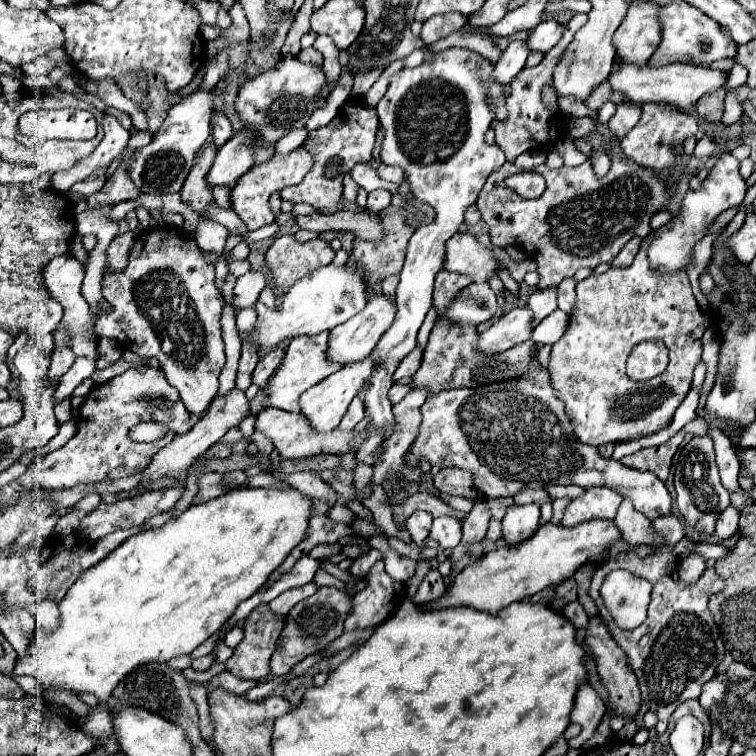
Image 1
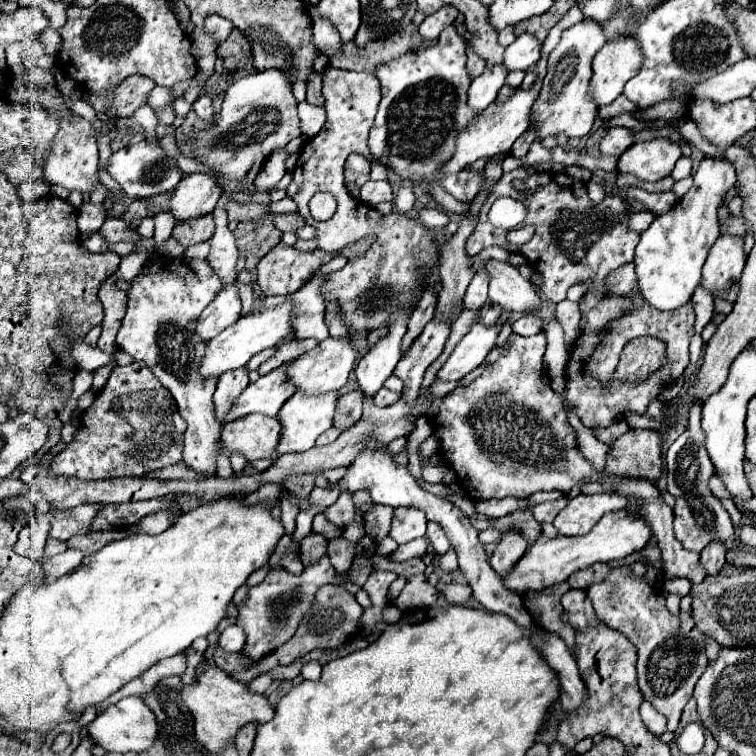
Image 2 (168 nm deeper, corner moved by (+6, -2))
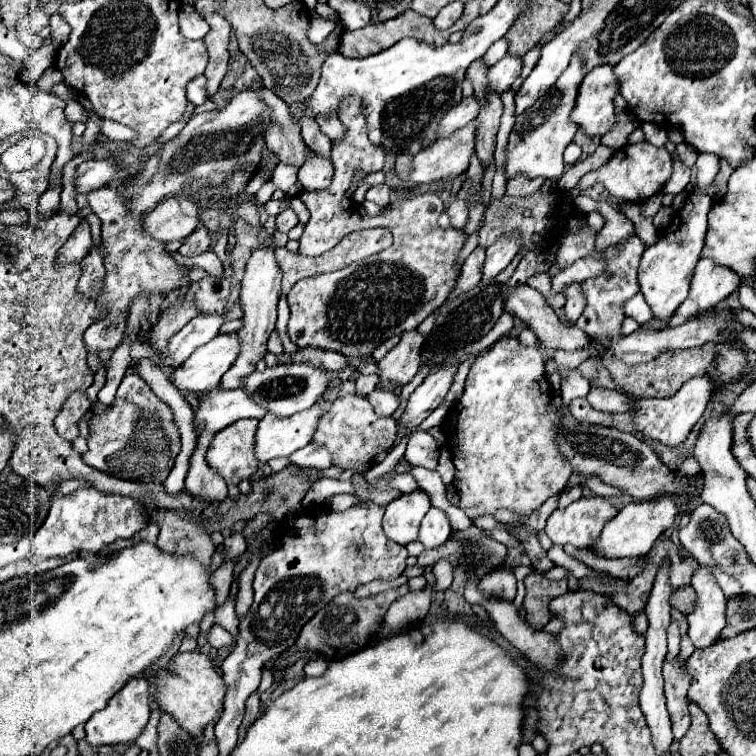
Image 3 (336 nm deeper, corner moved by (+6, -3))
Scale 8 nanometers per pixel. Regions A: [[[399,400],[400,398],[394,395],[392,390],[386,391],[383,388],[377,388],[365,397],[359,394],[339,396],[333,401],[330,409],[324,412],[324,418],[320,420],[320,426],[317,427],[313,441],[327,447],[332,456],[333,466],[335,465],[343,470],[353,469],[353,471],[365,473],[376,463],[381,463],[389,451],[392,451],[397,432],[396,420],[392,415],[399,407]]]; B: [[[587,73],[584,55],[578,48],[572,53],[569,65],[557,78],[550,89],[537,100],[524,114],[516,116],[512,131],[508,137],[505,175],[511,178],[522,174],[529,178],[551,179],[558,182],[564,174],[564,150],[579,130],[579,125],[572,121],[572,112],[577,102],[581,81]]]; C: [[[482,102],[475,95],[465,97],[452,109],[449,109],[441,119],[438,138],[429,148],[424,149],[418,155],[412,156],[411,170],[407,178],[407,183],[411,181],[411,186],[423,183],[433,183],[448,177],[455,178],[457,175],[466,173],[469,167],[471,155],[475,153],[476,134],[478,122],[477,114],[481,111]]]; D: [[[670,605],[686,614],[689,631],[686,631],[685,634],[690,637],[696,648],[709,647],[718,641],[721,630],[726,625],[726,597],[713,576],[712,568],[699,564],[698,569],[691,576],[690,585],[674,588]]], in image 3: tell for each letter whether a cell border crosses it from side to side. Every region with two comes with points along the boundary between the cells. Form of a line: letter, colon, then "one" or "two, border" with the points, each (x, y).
A: two, border (366, 396), (368, 402), (378, 414), (381, 416), (391, 416)
B: one
C: two, border (475, 120), (471, 120), (465, 126), (461, 126), (448, 135), (438, 138)
D: two, border (689, 585), (695, 591), (696, 600), (692, 611), (686, 614)

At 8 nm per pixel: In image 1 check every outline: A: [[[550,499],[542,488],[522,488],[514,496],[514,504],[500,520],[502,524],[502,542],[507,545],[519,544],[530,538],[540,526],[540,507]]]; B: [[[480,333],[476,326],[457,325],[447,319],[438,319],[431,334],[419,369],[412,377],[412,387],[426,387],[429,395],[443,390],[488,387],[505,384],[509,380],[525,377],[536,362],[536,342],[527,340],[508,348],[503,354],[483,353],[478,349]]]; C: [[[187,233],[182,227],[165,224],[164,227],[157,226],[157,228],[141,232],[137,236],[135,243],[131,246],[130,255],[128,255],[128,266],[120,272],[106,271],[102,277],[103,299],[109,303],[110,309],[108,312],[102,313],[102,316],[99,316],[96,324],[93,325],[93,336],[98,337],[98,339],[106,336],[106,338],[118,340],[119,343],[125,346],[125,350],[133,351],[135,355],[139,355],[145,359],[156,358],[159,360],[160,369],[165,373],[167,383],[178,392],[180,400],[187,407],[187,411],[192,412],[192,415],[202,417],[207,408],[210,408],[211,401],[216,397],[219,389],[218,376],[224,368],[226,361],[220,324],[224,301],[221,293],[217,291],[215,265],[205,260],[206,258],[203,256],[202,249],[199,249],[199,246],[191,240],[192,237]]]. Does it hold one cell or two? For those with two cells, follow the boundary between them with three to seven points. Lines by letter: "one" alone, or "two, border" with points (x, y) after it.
A: two, border (514, 504), (518, 503), (521, 505), (535, 501), (540, 506)
B: one
C: one

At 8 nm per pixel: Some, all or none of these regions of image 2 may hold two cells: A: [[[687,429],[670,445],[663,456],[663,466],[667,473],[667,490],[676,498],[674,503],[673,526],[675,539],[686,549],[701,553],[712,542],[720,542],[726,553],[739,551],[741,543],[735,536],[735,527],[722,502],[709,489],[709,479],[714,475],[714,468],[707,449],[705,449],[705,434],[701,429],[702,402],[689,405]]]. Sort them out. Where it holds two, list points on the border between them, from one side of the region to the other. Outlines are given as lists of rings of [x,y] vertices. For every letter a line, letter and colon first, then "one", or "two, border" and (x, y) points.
A: one

